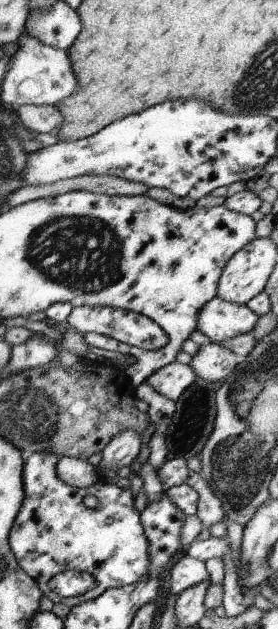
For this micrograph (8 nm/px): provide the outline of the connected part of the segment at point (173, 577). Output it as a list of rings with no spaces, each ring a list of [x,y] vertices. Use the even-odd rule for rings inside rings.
[[[183,555],[169,573],[170,590],[175,595],[210,579],[205,563],[201,560],[194,560],[188,555]]]

